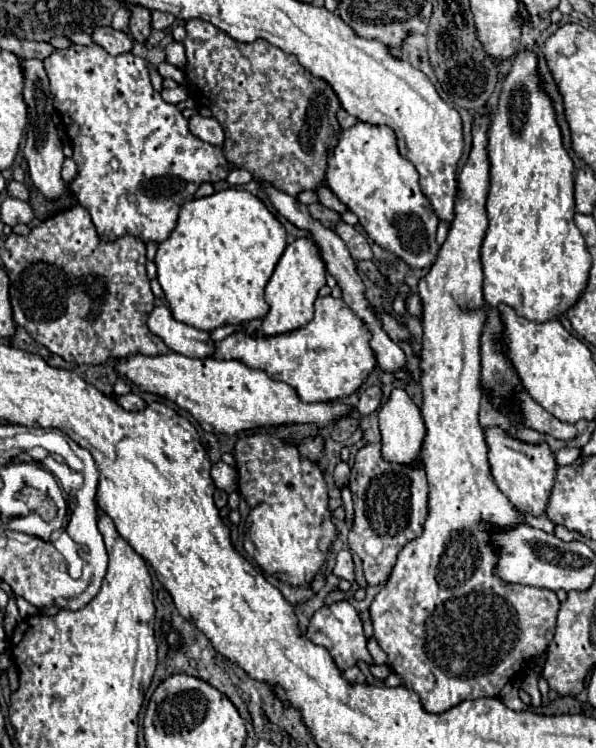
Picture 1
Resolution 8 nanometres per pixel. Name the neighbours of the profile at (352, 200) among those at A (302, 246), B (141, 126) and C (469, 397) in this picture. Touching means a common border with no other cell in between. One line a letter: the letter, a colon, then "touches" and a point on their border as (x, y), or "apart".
A: apart
B: apart
C: touches (436, 257)

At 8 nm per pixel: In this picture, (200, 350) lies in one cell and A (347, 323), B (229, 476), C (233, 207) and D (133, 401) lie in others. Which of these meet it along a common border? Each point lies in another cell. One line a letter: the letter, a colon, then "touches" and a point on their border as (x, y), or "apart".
A: touches (213, 348)
B: apart
C: touches (183, 321)
D: apart

